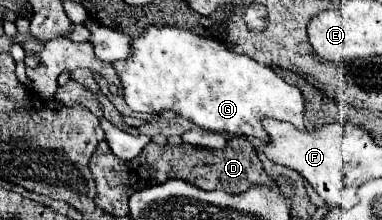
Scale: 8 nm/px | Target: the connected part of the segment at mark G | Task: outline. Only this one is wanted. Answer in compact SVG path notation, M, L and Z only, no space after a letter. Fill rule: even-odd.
M151 26L131 40L131 48L133 54L127 60L117 60L113 68L123 84L125 102L135 112L159 114L161 110L175 110L203 130L247 138L255 136L261 140L269 140L261 116L305 128L299 88L281 80L271 68L231 52L219 40L203 38L185 28Z

